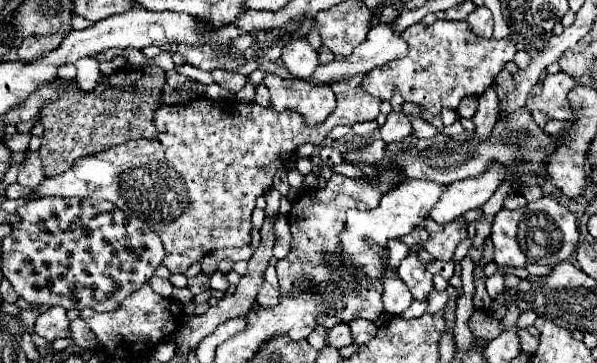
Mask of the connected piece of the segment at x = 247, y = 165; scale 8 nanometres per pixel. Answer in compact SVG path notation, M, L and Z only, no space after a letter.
M356 75L352 79L346 79L346 81L340 81L336 83L336 101L338 101L338 107L336 111L320 125L316 127L308 127L304 125L302 117L296 113L296 111L282 111L282 113L276 113L274 109L264 109L260 105L246 105L246 103L234 103L234 101L212 101L208 97L198 97L198 99L192 99L190 103L186 105L160 105L160 109L156 109L154 113L154 125L156 125L156 139L152 141L132 141L132 143L124 143L124 145L118 145L118 147L112 147L112 149L104 149L100 153L92 153L92 155L86 155L82 157L80 161L76 161L76 165L72 165L70 171L66 171L64 175L56 177L56 179L44 179L40 183L40 187L36 189L36 197L46 197L46 195L62 195L62 197L70 197L70 195L76 195L76 197L100 197L100 199L106 199L110 203L114 203L116 207L120 207L122 211L130 211L130 215L142 219L144 223L148 223L148 227L162 239L164 243L164 249L166 249L166 257L162 261L164 267L168 267L172 273L186 273L186 269L194 263L194 261L202 261L204 255L208 255L210 251L214 249L222 249L222 247L244 247L244 245L250 245L250 215L254 211L254 205L256 205L256 197L258 195L264 195L270 187L272 187L272 177L278 169L282 169L290 155L294 153L296 147L304 145L304 143L312 143L312 145L322 145L322 141L326 139L326 135L330 133L332 127L336 125L354 125L354 123L362 123L362 121L372 121L380 115L380 101L368 93L362 91L362 75Z

